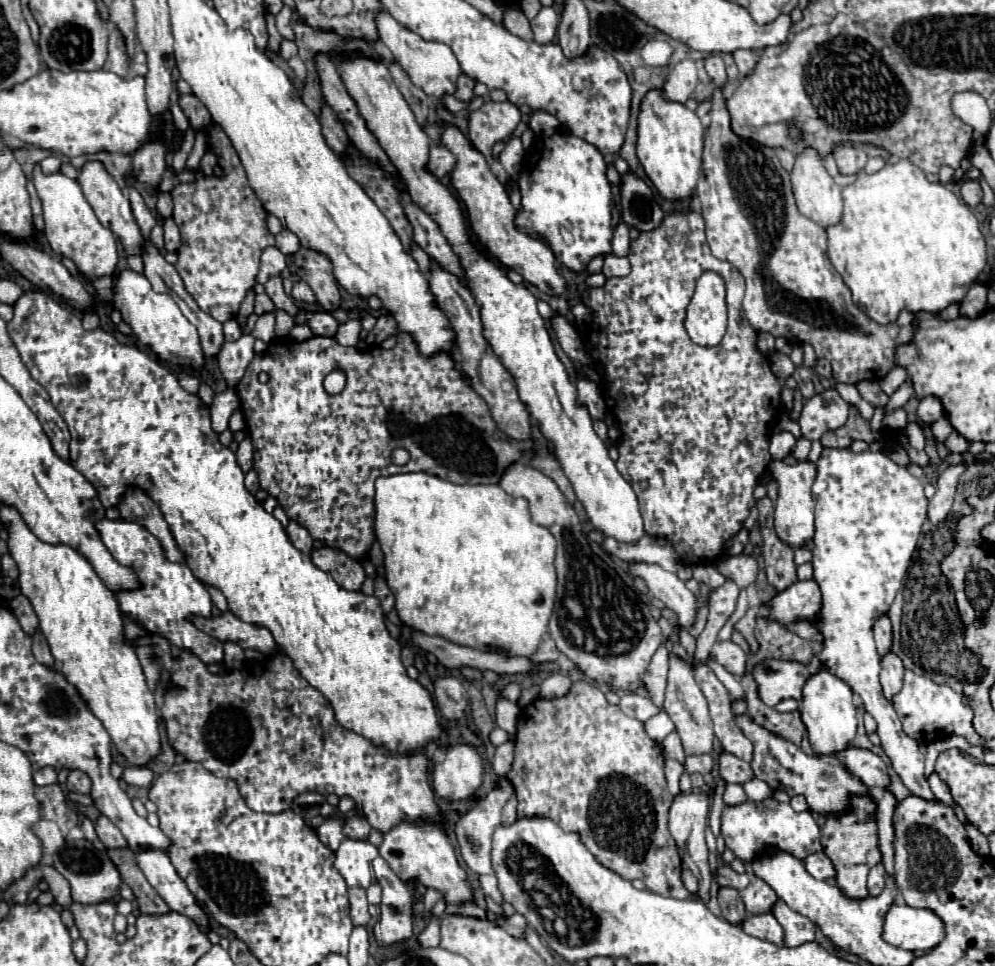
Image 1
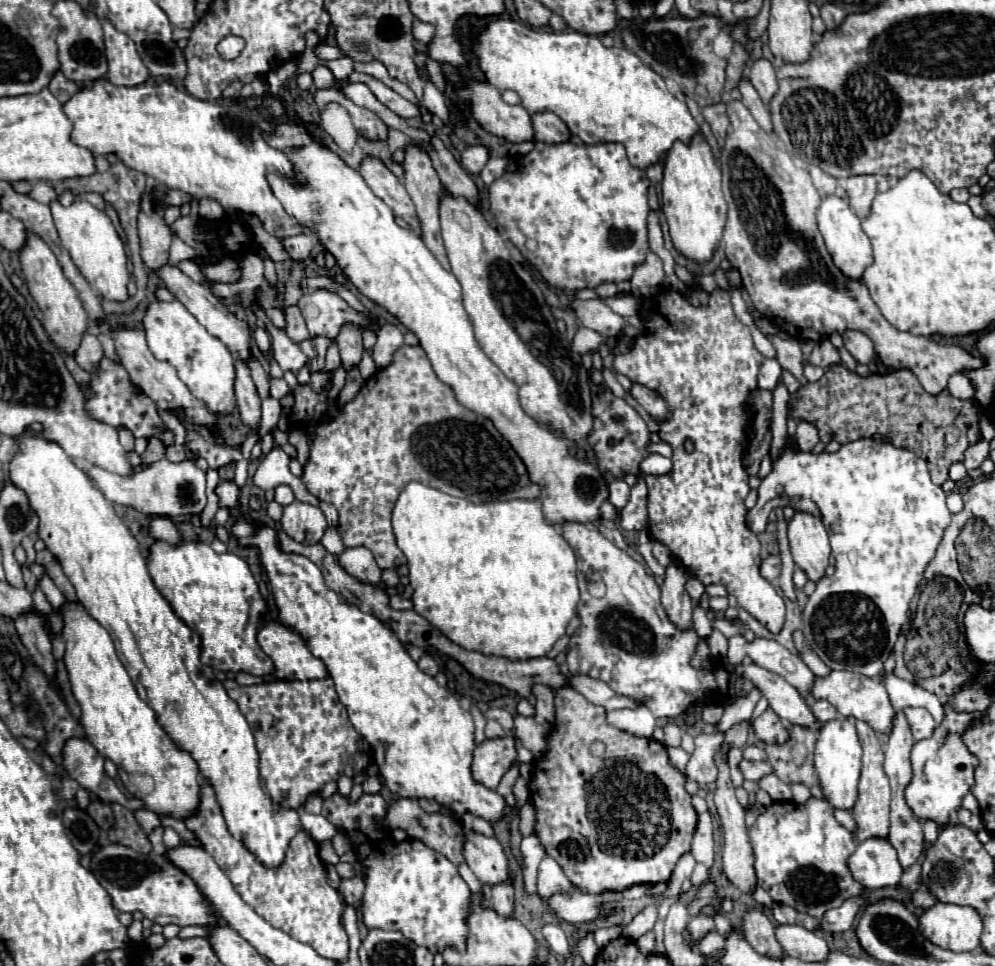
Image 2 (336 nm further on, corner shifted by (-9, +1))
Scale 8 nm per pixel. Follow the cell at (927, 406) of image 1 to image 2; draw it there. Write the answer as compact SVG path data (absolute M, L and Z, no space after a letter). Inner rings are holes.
M954 374L948 382L948 390L954 398L960 398L960 400L970 400L976 394L976 388L974 388L972 380L964 374Z

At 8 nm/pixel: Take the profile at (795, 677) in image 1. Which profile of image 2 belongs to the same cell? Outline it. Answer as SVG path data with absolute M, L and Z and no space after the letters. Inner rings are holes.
M842 670L842 672L830 672L830 676L826 676L826 678L816 678L814 688L812 688L812 696L818 698L818 700L820 698L822 700L828 700L846 718L848 716L854 716L858 720L868 722L876 732L890 734L890 728L892 728L892 720L896 716L896 710L890 704L888 692L886 692L884 684L878 678L858 676L856 672L846 672L846 670Z

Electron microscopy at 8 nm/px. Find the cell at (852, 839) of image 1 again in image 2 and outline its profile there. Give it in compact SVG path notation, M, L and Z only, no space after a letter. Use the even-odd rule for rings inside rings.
M856 720L856 730L858 730L858 738L862 744L862 776L860 776L860 784L858 784L858 800L852 808L852 816L856 818L858 830L856 830L856 840L862 842L870 836L888 836L888 816L890 816L890 786L888 786L888 776L882 770L882 762L884 762L884 752L882 746L878 742L878 734L862 720Z

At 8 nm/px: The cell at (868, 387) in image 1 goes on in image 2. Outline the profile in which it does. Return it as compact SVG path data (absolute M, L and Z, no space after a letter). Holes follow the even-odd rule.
M850 330L850 332L844 332L842 338L844 338L846 350L856 358L856 362L870 364L870 360L874 358L874 346L872 346L872 340L864 332Z

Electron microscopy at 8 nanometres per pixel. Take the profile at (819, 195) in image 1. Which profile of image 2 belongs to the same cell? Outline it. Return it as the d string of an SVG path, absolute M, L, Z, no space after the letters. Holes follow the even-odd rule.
M828 196L822 200L820 208L818 208L818 226L820 232L824 236L826 248L836 264L836 268L850 280L860 280L862 272L874 262L872 256L872 246L868 236L864 234L862 226L860 226L860 218L850 210L848 200L846 198L836 198L836 196Z

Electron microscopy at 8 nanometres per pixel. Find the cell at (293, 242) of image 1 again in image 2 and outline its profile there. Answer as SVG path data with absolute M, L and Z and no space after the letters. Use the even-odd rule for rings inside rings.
M300 234L300 236L290 236L284 240L284 248L288 252L288 256L296 262L304 260L310 256L312 248L314 248L314 240L310 234Z

